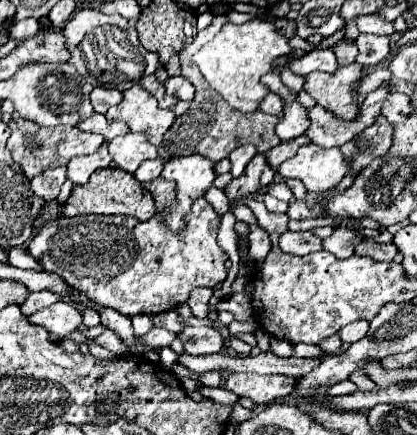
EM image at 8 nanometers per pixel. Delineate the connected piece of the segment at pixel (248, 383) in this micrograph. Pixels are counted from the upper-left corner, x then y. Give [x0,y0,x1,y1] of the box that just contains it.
[225,373,295,405]

